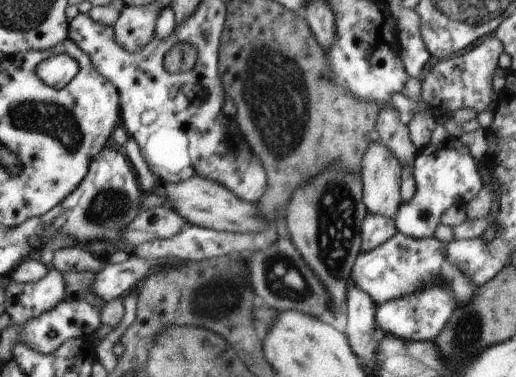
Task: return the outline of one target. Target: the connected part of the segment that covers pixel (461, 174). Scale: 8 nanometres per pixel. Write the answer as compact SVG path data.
M447 136L443 142L427 144L417 150L417 158L413 162L413 178L415 178L415 196L409 202L401 202L395 214L397 234L415 240L429 240L435 234L437 224L441 224L441 216L449 208L467 208L467 204L477 196L483 186L481 176L477 174L477 160L471 156L469 148L455 136Z

